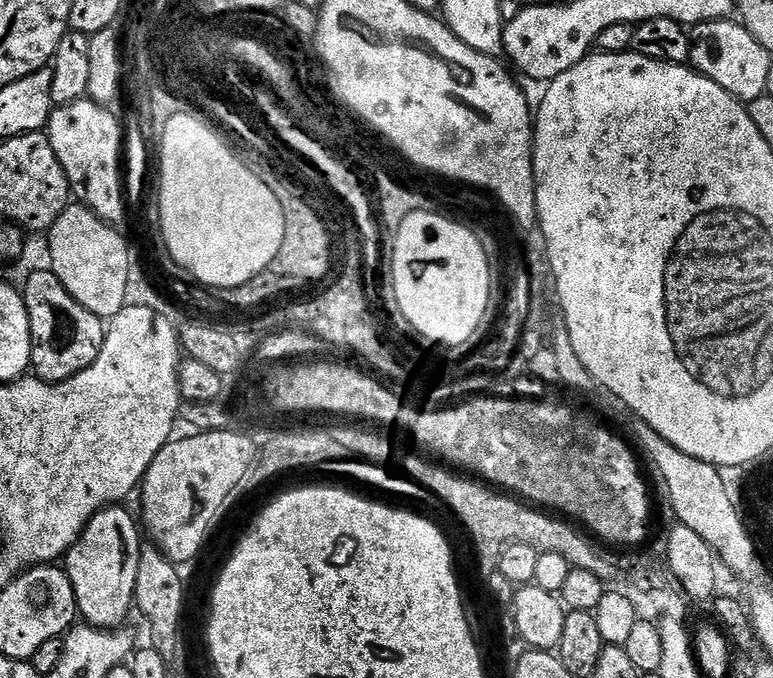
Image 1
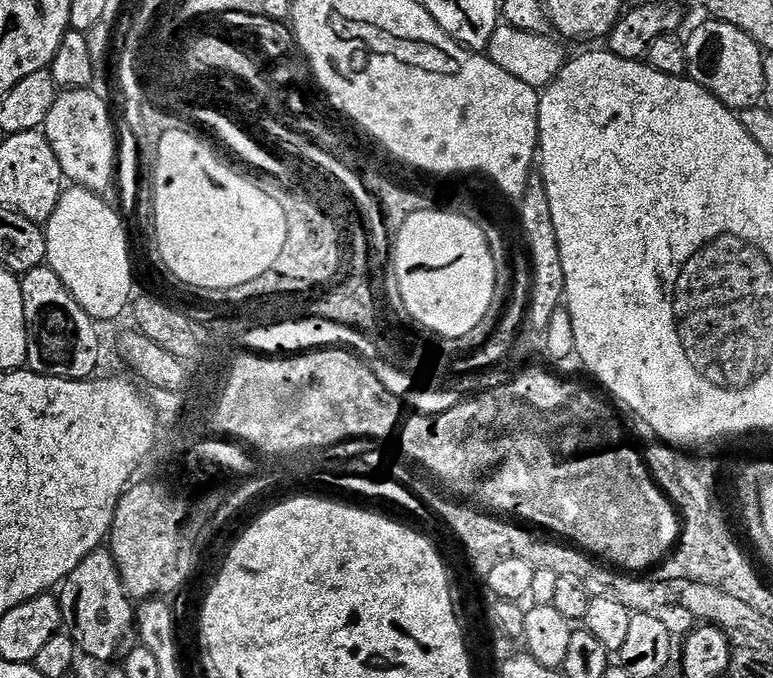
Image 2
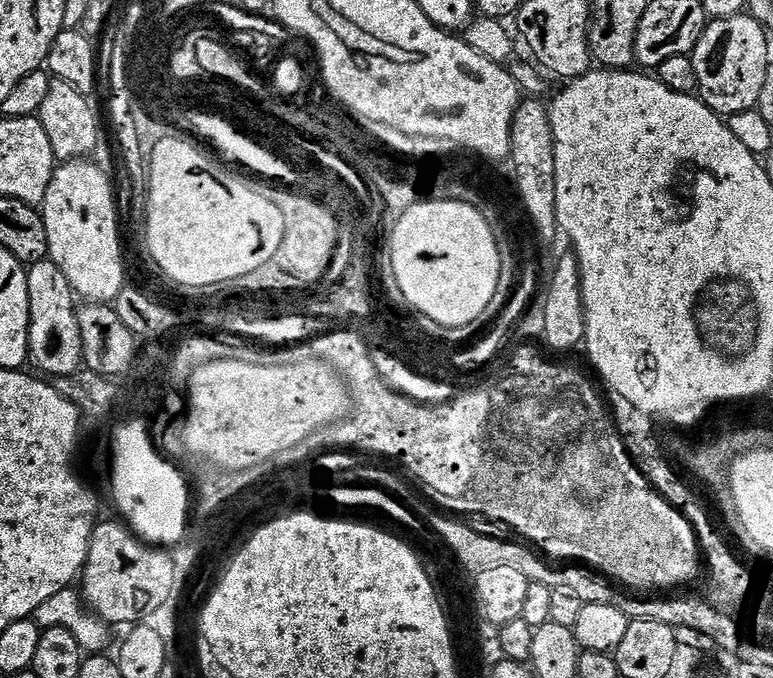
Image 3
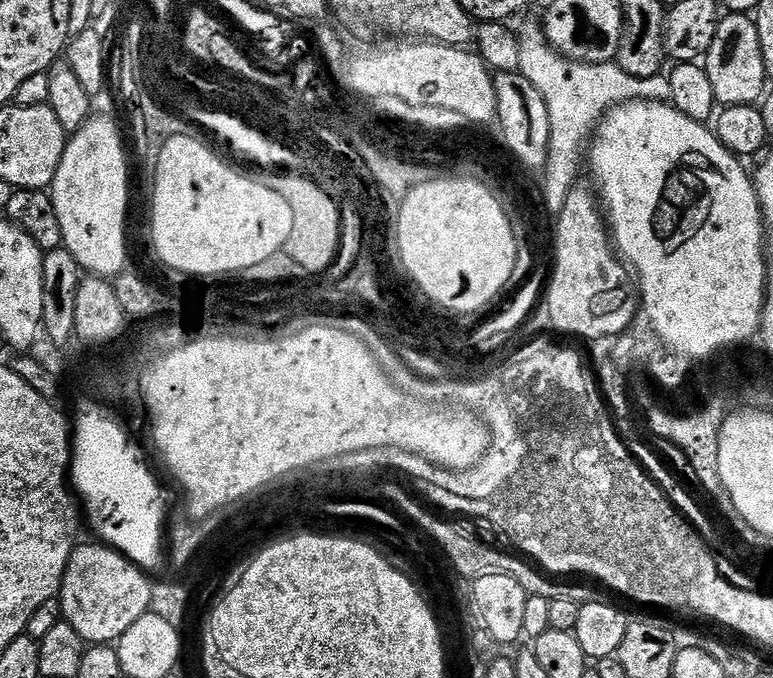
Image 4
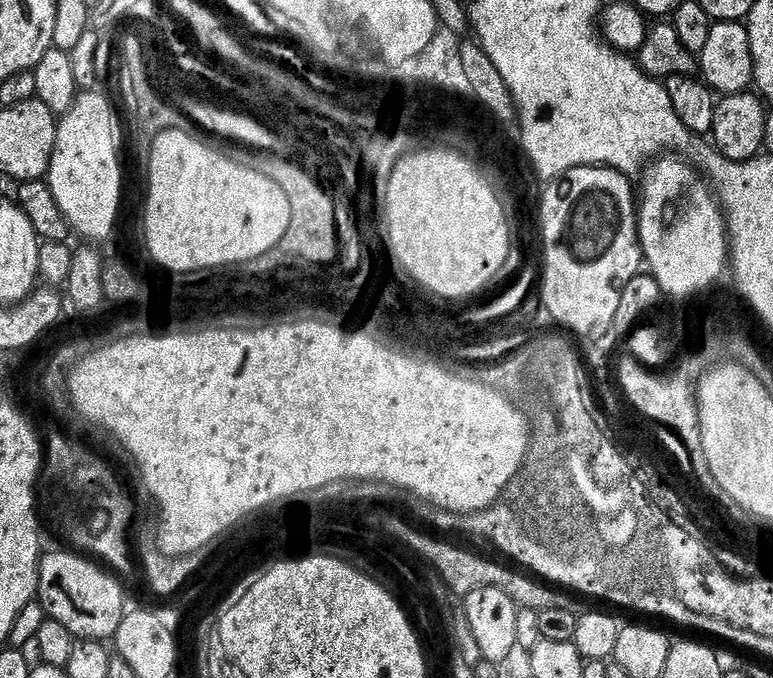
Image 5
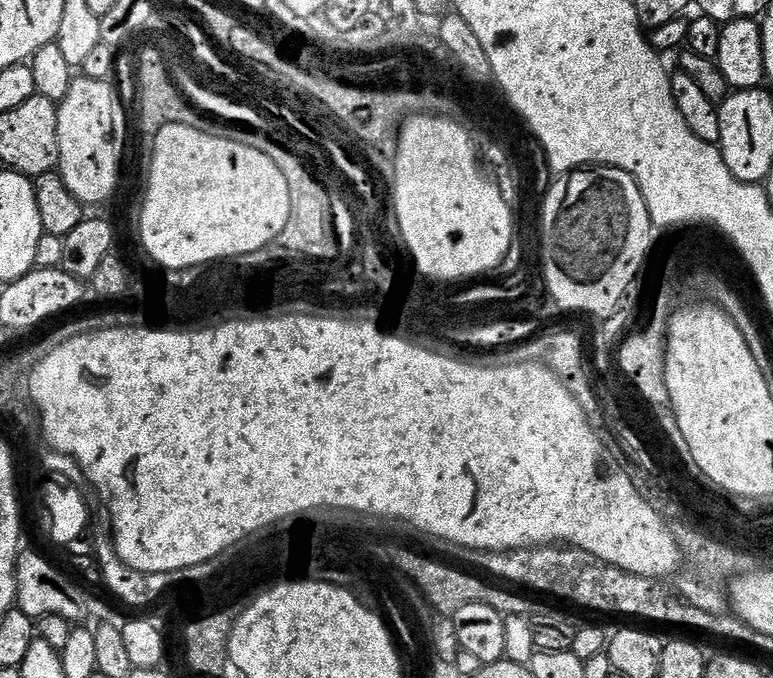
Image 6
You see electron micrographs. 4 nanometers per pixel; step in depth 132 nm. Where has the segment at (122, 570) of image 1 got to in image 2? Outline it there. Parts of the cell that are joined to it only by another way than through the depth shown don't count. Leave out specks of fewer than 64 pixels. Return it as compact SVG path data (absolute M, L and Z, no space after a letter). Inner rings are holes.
M101 546L91 552L87 558L64 579L62 587L58 592L60 602L60 615L62 624L74 639L77 649L96 660L112 660L116 655L127 653L134 640L134 604L126 594L124 583L120 577L120 571L116 565L111 551Z

